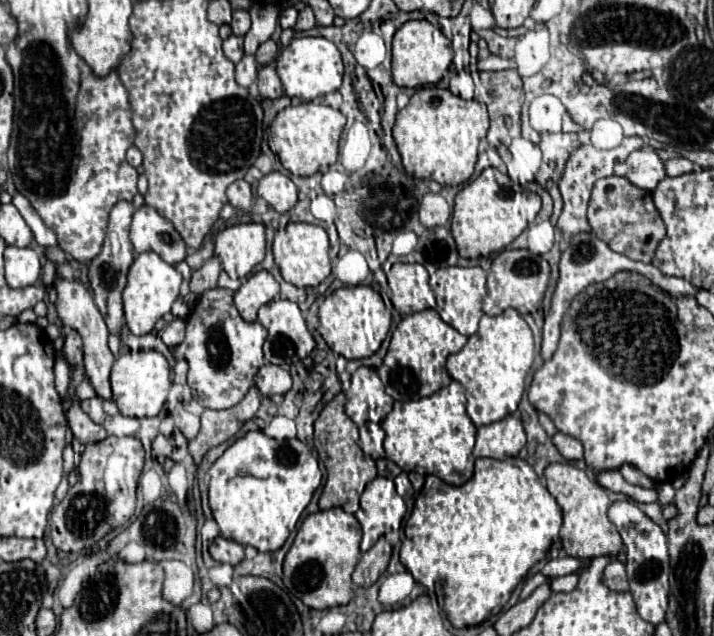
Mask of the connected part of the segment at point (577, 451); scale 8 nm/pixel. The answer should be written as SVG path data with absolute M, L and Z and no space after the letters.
M558 432L554 438L554 446L560 450L560 454L566 458L566 460L580 460L582 454L584 454L584 448L582 448L582 442L574 436L568 436L564 432Z

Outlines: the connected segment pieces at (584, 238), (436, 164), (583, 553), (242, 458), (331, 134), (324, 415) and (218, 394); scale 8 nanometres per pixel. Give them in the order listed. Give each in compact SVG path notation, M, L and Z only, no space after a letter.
M582 232L582 234L576 234L570 244L566 246L566 250L562 252L562 258L560 258L560 278L558 278L558 284L556 284L556 290L554 290L554 296L552 296L552 310L544 318L543 333L542 333L542 350L540 350L540 356L542 360L550 360L556 346L558 346L558 338L560 338L560 320L564 316L564 312L568 310L570 306L570 300L582 292L586 286L590 284L596 284L596 282L604 282L608 280L610 276L614 276L616 272L620 270L628 270L628 272L638 272L642 276L646 276L648 280L652 280L656 286L660 286L662 290L666 290L668 294L672 296L684 296L684 294L696 294L696 288L682 280L682 278L668 278L664 276L656 266L652 264L644 264L644 262L636 262L636 260L630 260L628 256L624 254L618 254L614 250L610 250L606 246L606 242L602 242L596 234L592 232Z
M418 88L394 124L394 142L406 174L418 180L436 180L442 186L460 186L474 174L478 144L488 132L488 110L476 100L462 100L450 90Z
M568 462L560 464L550 464L544 470L546 482L548 482L548 492L556 498L558 506L564 512L564 524L560 528L560 540L568 556L574 558L596 558L602 554L616 556L622 550L622 538L616 530L616 526L610 522L608 508L610 508L610 498L606 490L596 482L590 480L588 474Z
M258 430L244 434L232 446L228 446L228 450L210 466L208 474L210 474L210 508L214 520L220 526L220 534L224 538L236 540L242 546L254 546L258 552L274 552L286 542L290 532L296 528L300 514L310 504L314 490L322 482L318 460L312 456L306 444L302 444L298 438L278 442Z
M304 102L300 106L288 106L278 112L270 126L268 146L280 158L282 166L296 176L312 176L322 172L338 158L338 140L344 130L346 116L326 104Z
M340 392L338 396L334 396L334 400L330 400L324 406L318 420L314 422L314 446L320 454L320 460L326 466L326 484L319 499L319 508L330 510L334 506L340 506L346 512L354 514L358 510L358 498L364 492L366 484L376 478L376 462L360 450L359 429L346 416L344 402L346 402L346 396Z
M224 288L206 290L186 318L184 358L190 364L188 386L192 396L212 410L236 406L252 388L258 368L264 364L262 344L266 328L260 322L244 322Z

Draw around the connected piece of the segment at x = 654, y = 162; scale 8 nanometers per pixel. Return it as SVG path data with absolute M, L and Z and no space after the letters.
M634 150L628 160L628 172L626 172L626 178L636 186L636 188L642 188L642 190L648 190L652 192L654 186L666 176L664 174L664 166L662 166L662 160L658 158L658 154L654 150L650 152L644 152L644 150Z

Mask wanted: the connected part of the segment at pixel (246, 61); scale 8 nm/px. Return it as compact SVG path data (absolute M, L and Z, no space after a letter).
M244 54L242 60L236 64L236 82L244 88L250 88L256 82L258 64L252 54Z

